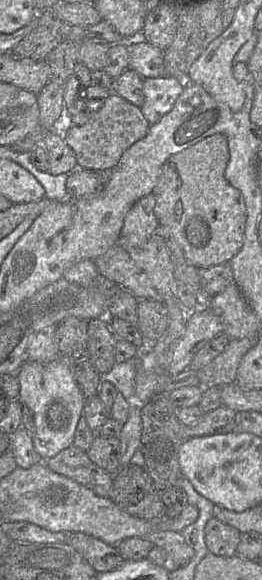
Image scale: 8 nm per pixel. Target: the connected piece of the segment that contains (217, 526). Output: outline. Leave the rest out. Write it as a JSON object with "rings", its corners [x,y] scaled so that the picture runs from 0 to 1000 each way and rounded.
{"rings":[[[809,891],[779,910],[782,938],[828,959],[889,959],[916,933],[916,916]]]}

